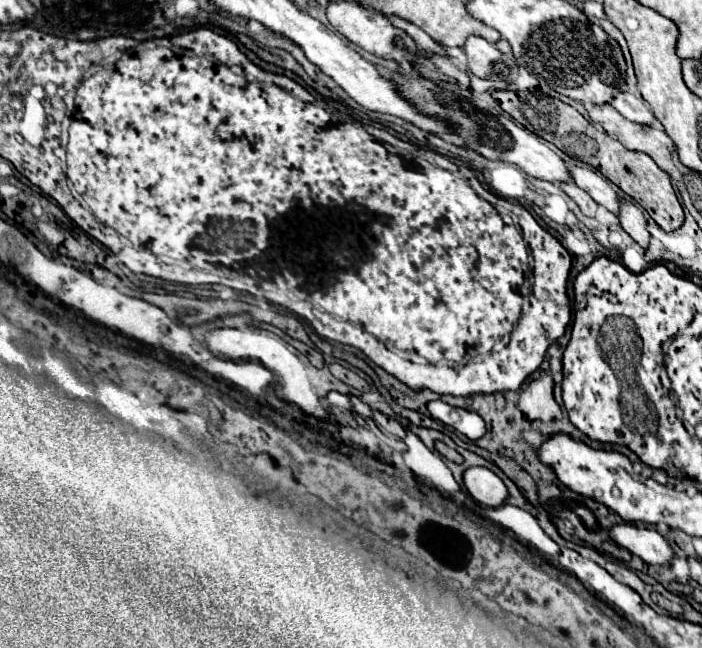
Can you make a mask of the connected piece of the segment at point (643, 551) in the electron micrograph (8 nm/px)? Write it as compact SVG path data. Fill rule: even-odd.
M618 524L610 530L610 538L652 566L670 566L678 558L670 544L652 528Z

